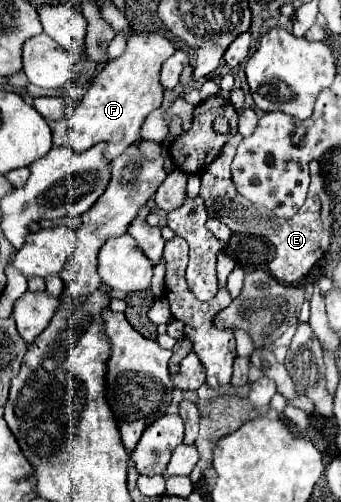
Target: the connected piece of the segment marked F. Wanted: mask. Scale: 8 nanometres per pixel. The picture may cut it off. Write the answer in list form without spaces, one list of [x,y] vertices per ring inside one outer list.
[[[143,32],[129,36],[125,52],[119,58],[107,62],[107,66],[91,80],[87,94],[75,108],[71,118],[69,146],[75,152],[83,152],[99,142],[105,142],[105,156],[113,160],[129,144],[133,144],[139,138],[147,114],[161,106],[165,88],[159,82],[159,70],[173,52],[175,46],[161,34]]]

